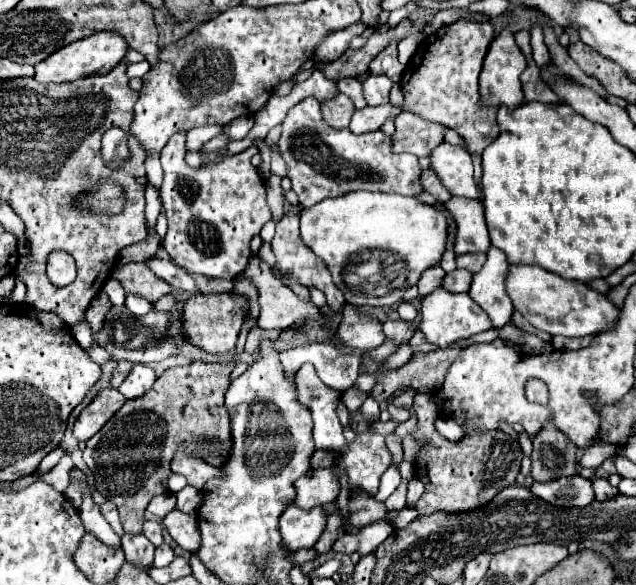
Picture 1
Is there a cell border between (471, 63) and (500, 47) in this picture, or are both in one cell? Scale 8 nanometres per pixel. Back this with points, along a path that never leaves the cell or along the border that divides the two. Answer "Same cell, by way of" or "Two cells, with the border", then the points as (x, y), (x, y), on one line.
Two cells, with the border (497, 35), (493, 42), (491, 42), (489, 51), (485, 56), (479, 76), (479, 88), (480, 95), (482, 95), (482, 103), (499, 107)

